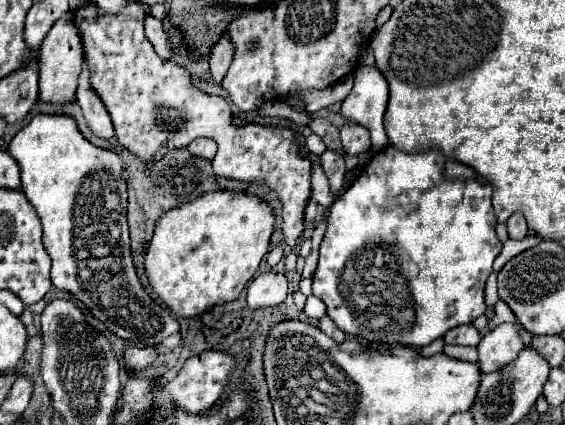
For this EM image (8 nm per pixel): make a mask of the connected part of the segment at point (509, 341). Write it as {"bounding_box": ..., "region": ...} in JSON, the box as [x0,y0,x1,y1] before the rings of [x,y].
{"bounding_box":[477,323,523,373],"region":[[[511,323],[497,325],[477,345],[481,371],[489,373],[489,371],[497,371],[497,369],[505,367],[509,361],[513,361],[517,357],[517,353],[521,349],[523,349],[523,343],[519,339],[517,327]]]}

